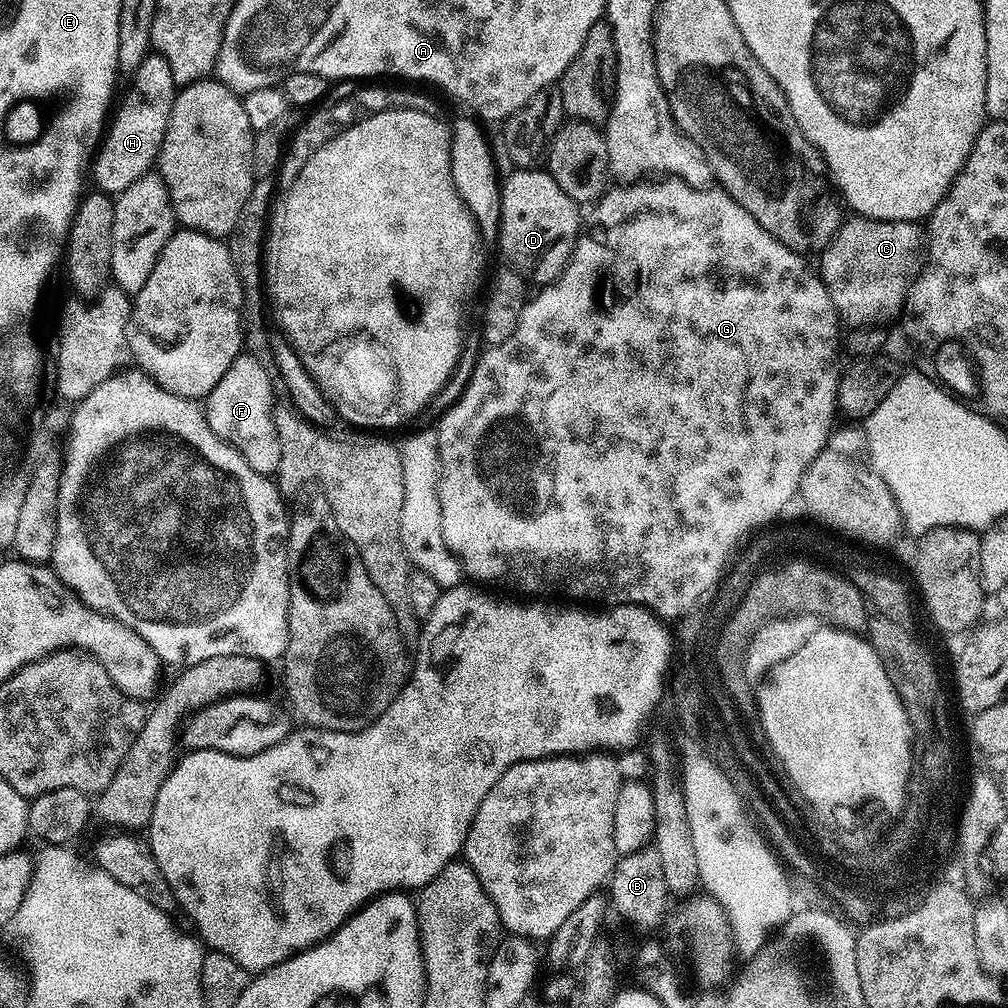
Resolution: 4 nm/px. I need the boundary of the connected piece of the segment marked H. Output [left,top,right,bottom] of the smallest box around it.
[90,54,178,198]

